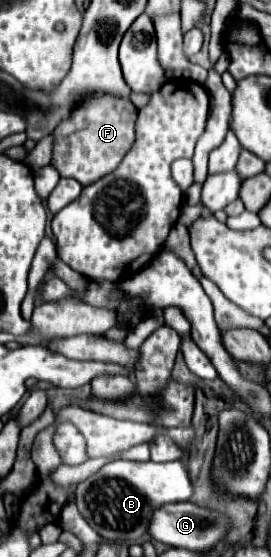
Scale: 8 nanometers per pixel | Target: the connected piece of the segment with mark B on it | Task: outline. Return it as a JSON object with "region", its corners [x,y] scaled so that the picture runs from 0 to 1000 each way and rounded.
{"region":[[[406,828],[280,874],[280,910],[332,946],[391,971],[509,971],[546,957],[568,917],[613,903],[701,899],[708,860],[679,828]]]}

